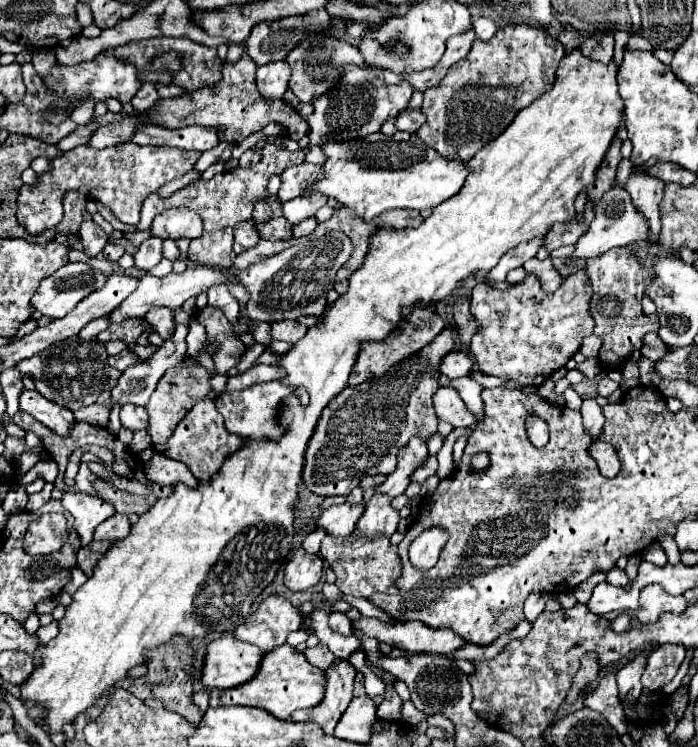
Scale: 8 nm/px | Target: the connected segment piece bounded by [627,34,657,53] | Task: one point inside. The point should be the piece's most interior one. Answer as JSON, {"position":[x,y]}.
{"position":[635,42]}

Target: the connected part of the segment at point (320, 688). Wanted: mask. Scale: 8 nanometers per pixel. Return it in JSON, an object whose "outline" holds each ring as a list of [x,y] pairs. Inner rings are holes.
{"outline":[[[283,644],[265,654],[257,676],[237,690],[211,690],[211,706],[253,706],[273,714],[279,720],[289,720],[297,708],[313,708],[325,696],[325,672],[311,666],[293,646]]]}

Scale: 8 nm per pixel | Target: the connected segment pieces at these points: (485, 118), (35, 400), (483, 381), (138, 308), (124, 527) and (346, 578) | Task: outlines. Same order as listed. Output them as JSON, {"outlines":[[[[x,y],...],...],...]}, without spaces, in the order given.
{"outlines":[[[[507,24],[499,28],[491,40],[477,40],[473,44],[473,50],[461,62],[453,64],[437,86],[425,90],[423,110],[427,122],[425,126],[421,126],[421,130],[417,130],[419,138],[427,146],[433,146],[439,154],[445,154],[445,158],[459,156],[471,160],[477,150],[497,138],[497,134],[501,134],[513,122],[519,110],[527,108],[537,96],[545,94],[553,86],[555,72],[563,56],[565,50],[559,40],[551,38],[545,30],[537,30],[523,24]]],[[[23,390],[19,396],[19,408],[61,436],[69,434],[69,428],[75,422],[71,410],[59,408],[57,404],[43,398],[37,390]]],[[[479,371],[471,372],[469,377],[475,379],[479,384],[483,385],[486,388],[495,388],[503,386],[506,381],[504,378],[488,376],[480,373]]],[[[199,266],[199,268],[187,268],[183,274],[167,274],[163,278],[155,278],[151,274],[145,274],[139,278],[139,286],[137,290],[121,304],[117,306],[117,310],[111,312],[111,322],[123,322],[127,316],[145,316],[151,308],[157,308],[157,306],[167,306],[171,310],[175,308],[181,308],[185,300],[189,298],[197,298],[199,294],[207,292],[211,286],[215,284],[223,284],[227,282],[227,276],[215,268],[207,268],[207,266]]],[[[115,514],[111,516],[107,522],[99,524],[97,530],[95,530],[95,540],[121,540],[129,534],[131,530],[131,524],[129,524],[129,518],[125,514]]],[[[327,534],[321,542],[319,556],[325,558],[333,572],[337,574],[339,590],[351,596],[369,598],[375,592],[389,592],[395,580],[401,576],[401,560],[397,556],[397,546],[393,546],[387,536],[359,538],[355,534],[349,534],[345,538],[339,538]]]]}

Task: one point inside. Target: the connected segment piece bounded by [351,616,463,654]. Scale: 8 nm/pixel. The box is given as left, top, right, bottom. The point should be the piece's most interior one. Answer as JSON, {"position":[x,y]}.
{"position":[411,637]}

